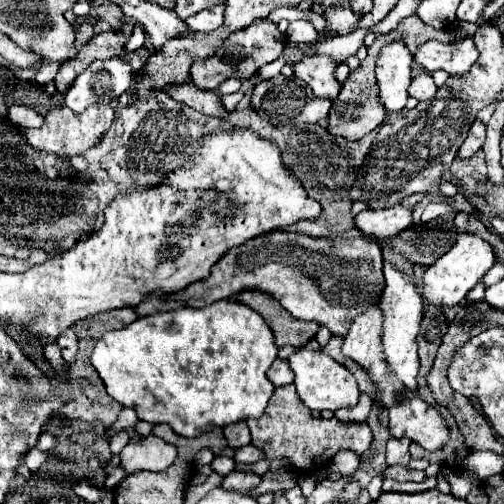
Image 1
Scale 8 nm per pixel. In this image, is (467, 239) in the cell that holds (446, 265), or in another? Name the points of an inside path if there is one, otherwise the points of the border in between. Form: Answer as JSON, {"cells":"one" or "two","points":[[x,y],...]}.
{"cells":"one","points":[[458,252]]}

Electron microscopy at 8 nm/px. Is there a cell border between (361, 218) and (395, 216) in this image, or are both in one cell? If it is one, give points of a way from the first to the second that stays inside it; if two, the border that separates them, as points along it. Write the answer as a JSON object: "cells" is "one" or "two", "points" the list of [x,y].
{"cells":"one","points":[[391,221]]}

